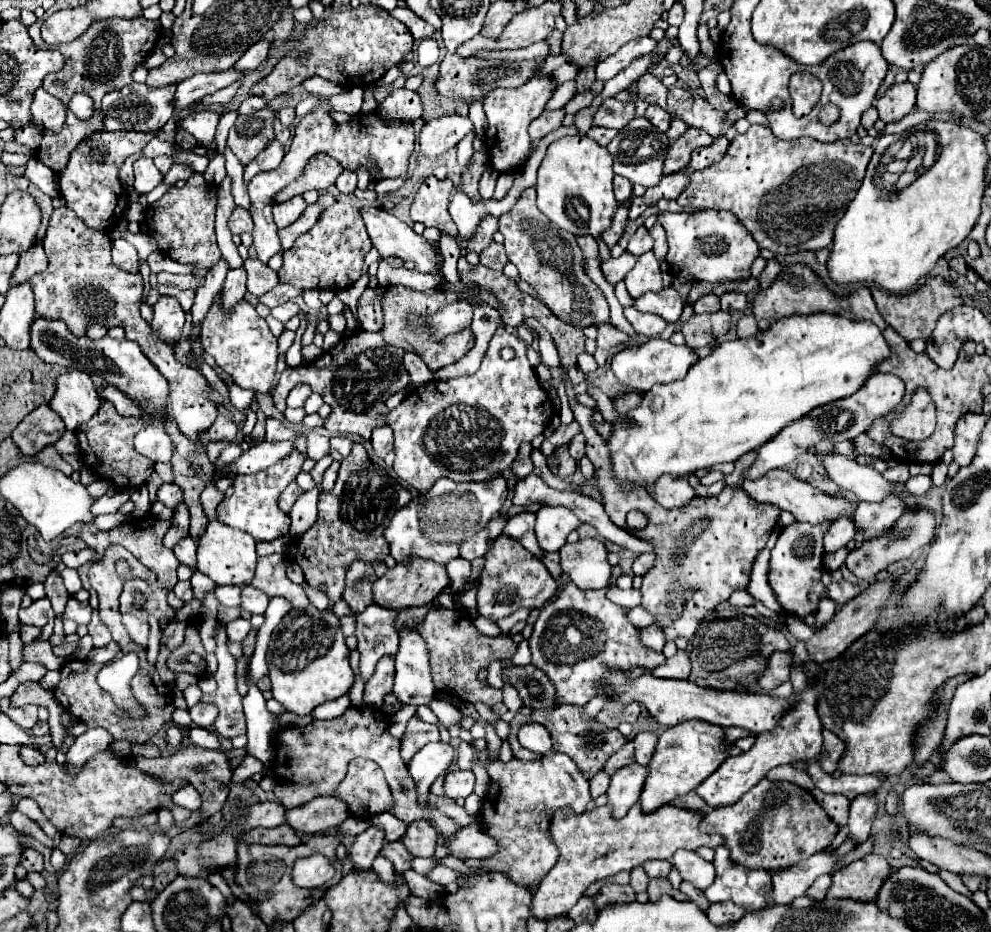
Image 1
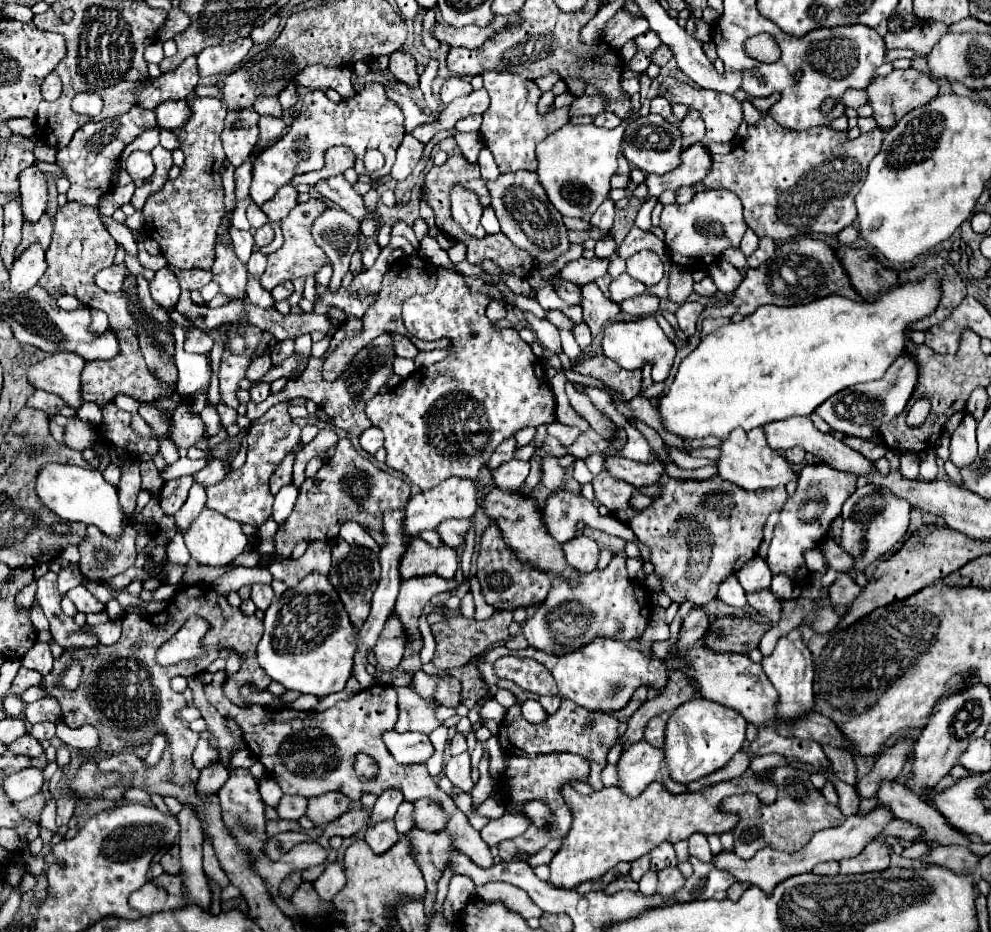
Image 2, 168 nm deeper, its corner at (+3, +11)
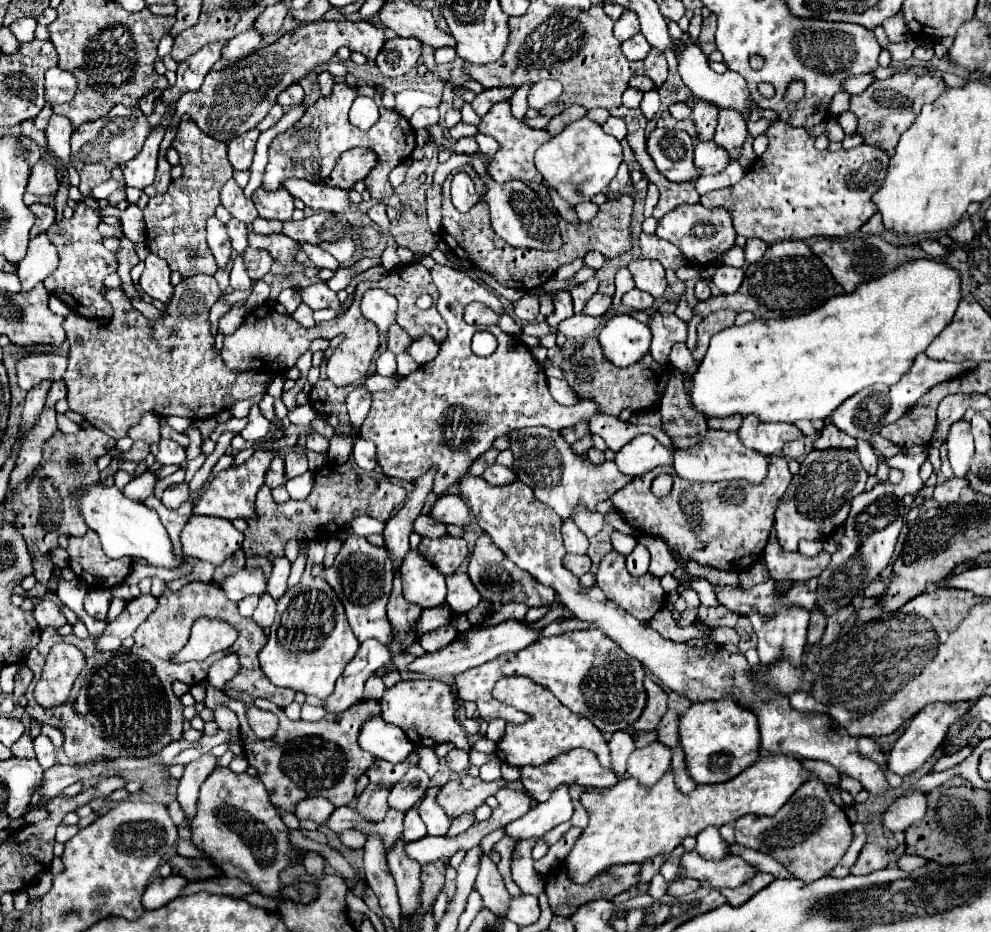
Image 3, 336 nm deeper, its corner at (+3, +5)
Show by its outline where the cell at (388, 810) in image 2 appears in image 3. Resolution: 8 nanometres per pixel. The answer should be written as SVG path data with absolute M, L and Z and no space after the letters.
M411 767L399 783L393 785L389 793L389 807L395 811L407 811L417 805L429 787L429 777L425 771Z

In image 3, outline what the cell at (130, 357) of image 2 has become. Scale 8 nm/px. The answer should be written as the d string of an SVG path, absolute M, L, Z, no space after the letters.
M193 275L193 277L185 277L177 287L175 287L175 295L169 303L169 309L165 311L163 319L159 323L155 321L147 321L137 309L133 309L133 305L129 303L129 299L125 297L125 293L121 287L117 289L111 289L111 287L103 287L103 295L105 299L113 305L113 319L105 325L105 327L99 327L99 321L87 321L87 319L79 319L79 317L65 317L65 327L67 327L67 337L69 337L69 345L71 345L71 351L69 351L69 365L67 365L67 371L63 375L63 381L67 385L67 401L71 405L71 411L75 413L81 413L83 417L87 417L87 421L97 427L99 431L107 433L109 437L113 439L121 439L127 435L127 429L131 425L135 425L135 421L139 421L139 415L143 411L155 411L157 415L161 417L169 417L169 415L179 415L179 417L189 417L191 421L199 421L199 419L207 419L207 417L213 417L217 415L219 411L223 411L225 407L229 407L231 399L233 401L241 401L241 399L251 399L255 395L261 395L267 391L267 385L269 385L269 379L271 375L265 373L265 371L227 371L227 367L223 367L223 361L221 357L217 357L213 353L213 339L211 339L211 325L209 325L209 309L217 303L217 299L221 297L221 291L217 287L217 281L215 277L209 277L209 275Z

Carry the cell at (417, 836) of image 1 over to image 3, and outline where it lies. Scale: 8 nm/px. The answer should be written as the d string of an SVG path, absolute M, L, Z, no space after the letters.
M463 775L463 777L451 779L447 785L439 789L437 805L443 807L445 815L455 819L463 813L473 813L499 787L505 787L501 779L487 783L487 781L481 781L479 777Z

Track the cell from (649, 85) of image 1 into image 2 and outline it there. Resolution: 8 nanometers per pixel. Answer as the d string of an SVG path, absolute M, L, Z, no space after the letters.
M667 79L661 87L661 95L669 99L669 103L687 103L687 107L701 113L707 135L705 141L731 143L737 137L737 129L743 121L741 103L733 95L713 93L707 89L683 85L675 79Z

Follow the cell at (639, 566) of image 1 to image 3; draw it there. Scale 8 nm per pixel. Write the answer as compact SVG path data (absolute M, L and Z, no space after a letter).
M615 531L613 535L611 535L611 541L613 541L613 549L617 551L617 553L623 553L625 557L635 549L635 545L637 545L637 541L631 537L631 535L625 535L625 533L621 533L621 531Z

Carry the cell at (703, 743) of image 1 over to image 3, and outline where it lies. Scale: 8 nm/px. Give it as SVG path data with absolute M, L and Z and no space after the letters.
M733 699L693 703L679 717L679 745L685 753L687 773L697 785L725 783L757 761L757 719L749 709L733 703Z

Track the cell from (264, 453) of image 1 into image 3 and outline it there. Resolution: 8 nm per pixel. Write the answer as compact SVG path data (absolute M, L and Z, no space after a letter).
M145 471L141 477L135 477L127 483L127 487L123 489L123 493L133 499L133 501L141 501L145 503L145 499L149 499L151 495L155 495L155 485L161 481L161 477L155 471Z

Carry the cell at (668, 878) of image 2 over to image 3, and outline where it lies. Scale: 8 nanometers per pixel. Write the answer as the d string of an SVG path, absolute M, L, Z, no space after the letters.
M677 877L675 881L669 883L669 889L667 893L673 895L673 897L679 897L679 895L685 895L685 893L691 893L699 887L699 881L697 879L687 879L687 877Z

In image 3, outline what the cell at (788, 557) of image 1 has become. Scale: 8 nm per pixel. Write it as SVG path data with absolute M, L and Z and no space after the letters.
M813 449L801 463L799 473L793 477L785 499L779 501L775 513L775 531L783 551L797 551L801 539L825 541L843 525L849 515L851 499L865 491L867 473L861 469L857 453L847 449Z

